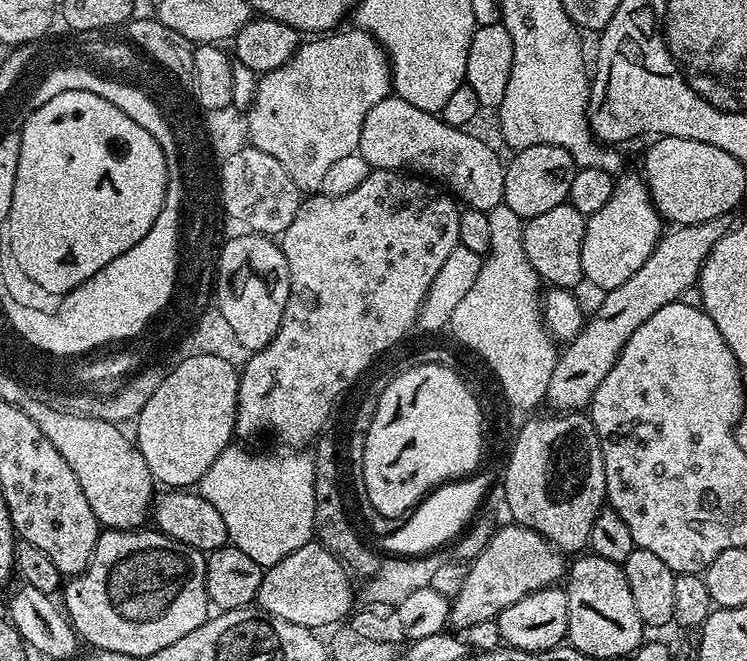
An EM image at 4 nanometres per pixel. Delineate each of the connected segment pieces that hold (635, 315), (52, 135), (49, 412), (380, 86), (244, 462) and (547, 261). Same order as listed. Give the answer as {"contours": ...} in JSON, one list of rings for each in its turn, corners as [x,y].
{"contours":[[[[719,216],[710,222],[681,224],[668,230],[672,232],[665,231],[650,258],[646,258],[642,267],[635,274],[630,274],[622,286],[614,286],[603,293],[604,301],[597,306],[596,316],[589,315],[581,331],[567,341],[565,348],[568,349],[557,355],[554,374],[550,374],[547,407],[552,407],[549,409],[557,413],[587,409],[598,386],[602,386],[602,378],[610,374],[630,334],[634,334],[650,314],[658,314],[662,306],[677,303],[683,297],[680,295],[699,281],[701,266],[710,250],[714,250],[714,246],[728,233],[729,227],[729,221]]],[[[74,86],[65,87],[62,94],[50,98],[50,102],[41,104],[40,108],[29,114],[20,134],[18,174],[14,178],[14,198],[10,202],[10,214],[6,225],[8,244],[12,247],[12,256],[16,259],[17,266],[24,271],[26,279],[33,280],[42,291],[49,292],[50,295],[56,296],[55,298],[63,298],[78,286],[82,286],[88,271],[95,270],[102,261],[111,259],[112,252],[122,251],[127,244],[142,242],[142,238],[150,234],[150,226],[154,226],[154,218],[158,218],[167,196],[167,162],[164,160],[158,142],[142,126],[138,126],[133,118],[128,117],[121,108],[106,102],[106,98],[98,94],[90,94]]],[[[27,389],[8,391],[4,399],[8,404],[16,404],[54,442],[58,454],[66,458],[70,470],[78,478],[78,486],[86,494],[86,502],[90,502],[90,510],[94,510],[94,518],[105,529],[122,528],[136,530],[144,519],[149,519],[154,508],[154,481],[146,466],[146,458],[136,448],[131,439],[128,440],[119,432],[117,425],[96,417],[80,415],[77,412],[65,411],[53,404],[44,403],[34,397]]],[[[349,27],[349,32],[336,30],[331,34],[312,38],[300,47],[278,70],[263,73],[257,82],[257,92],[246,111],[247,139],[251,147],[270,154],[282,162],[282,170],[290,174],[301,193],[316,194],[321,191],[328,171],[340,164],[359,146],[359,135],[371,107],[392,92],[392,65],[373,36],[358,27]]],[[[229,446],[222,450],[222,454],[218,458],[214,458],[214,466],[210,466],[210,470],[206,470],[206,474],[200,479],[198,485],[199,495],[206,498],[206,502],[210,502],[210,506],[214,506],[214,510],[218,510],[218,514],[222,514],[222,522],[228,531],[228,538],[231,547],[242,550],[242,554],[247,554],[249,558],[254,558],[254,562],[258,562],[266,570],[273,568],[278,562],[282,562],[282,558],[286,558],[286,554],[294,554],[294,550],[301,548],[303,544],[309,543],[314,536],[314,482],[316,481],[316,462],[311,455],[308,454],[284,454],[288,456],[251,456],[244,448],[236,448],[237,446]]],[[[562,203],[554,206],[554,210],[546,210],[537,216],[527,217],[524,226],[524,249],[530,266],[534,266],[536,275],[540,277],[545,285],[552,288],[576,290],[584,280],[582,270],[582,238],[584,237],[584,225],[586,218],[570,203]]]]}

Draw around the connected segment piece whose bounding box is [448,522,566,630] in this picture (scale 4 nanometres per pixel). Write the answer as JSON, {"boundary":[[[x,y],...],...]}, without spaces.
{"boundary":[[[508,522],[505,528],[493,531],[486,546],[468,564],[466,583],[450,602],[448,628],[463,630],[478,622],[494,620],[506,606],[514,606],[531,592],[559,585],[566,576],[566,560],[542,534],[523,528],[515,522]]]}

